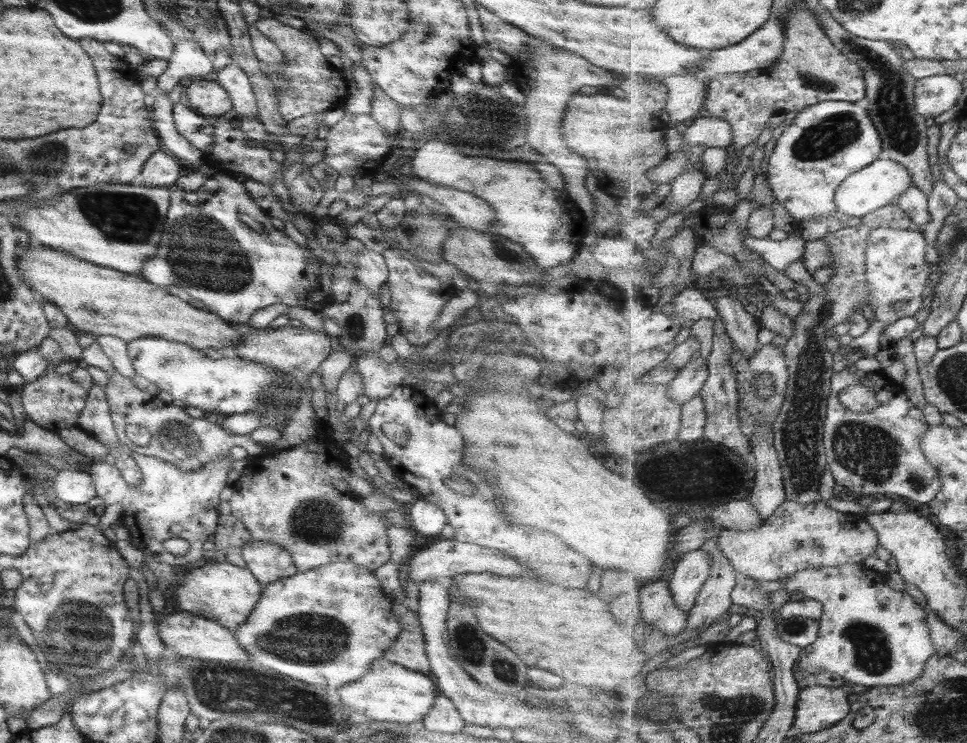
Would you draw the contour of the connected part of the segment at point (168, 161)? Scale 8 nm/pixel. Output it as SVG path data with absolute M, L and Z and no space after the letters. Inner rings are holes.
M158 148L144 160L140 175L143 187L170 187L182 172L177 160Z

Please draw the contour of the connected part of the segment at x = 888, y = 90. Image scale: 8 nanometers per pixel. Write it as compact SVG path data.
M815 11L815 13L832 43L842 50L851 62L862 68L866 85L865 97L870 100L868 106L870 117L882 136L885 156L907 167L914 176L914 184L929 197L933 193L934 173L936 172L933 165L929 164L929 154L927 154L929 127L925 124L926 118L916 109L914 90L918 79L905 68L905 60L901 58L899 47L884 40L869 40L855 36L829 11L824 13Z

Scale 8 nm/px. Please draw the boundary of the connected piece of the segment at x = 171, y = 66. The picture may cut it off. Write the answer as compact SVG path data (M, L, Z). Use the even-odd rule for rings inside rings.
M192 38L174 43L167 66L155 82L155 90L168 93L178 82L190 83L202 79L213 69L211 60Z

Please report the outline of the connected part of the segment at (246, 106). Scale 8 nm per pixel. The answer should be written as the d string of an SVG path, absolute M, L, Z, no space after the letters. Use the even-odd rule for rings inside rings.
M233 62L215 70L215 82L225 90L239 117L257 117L256 104L247 75Z

